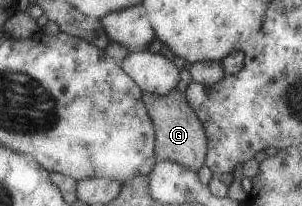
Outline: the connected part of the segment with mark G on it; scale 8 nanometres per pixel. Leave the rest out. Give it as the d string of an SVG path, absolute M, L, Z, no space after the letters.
M172 88L164 96L144 93L145 108L148 110L150 120L156 136L155 154L157 161L172 160L182 164L184 168L197 172L205 162L205 152L207 147L205 127L198 120L197 113L185 98L185 93L176 88Z

